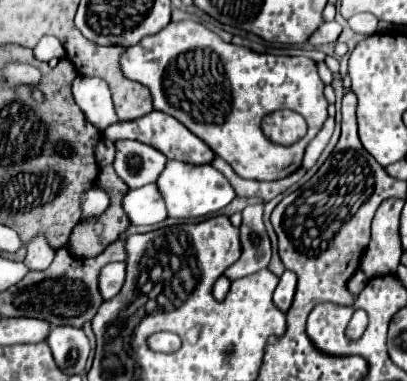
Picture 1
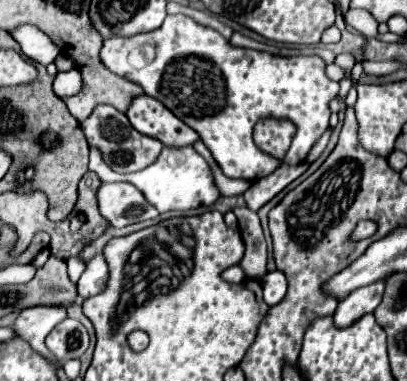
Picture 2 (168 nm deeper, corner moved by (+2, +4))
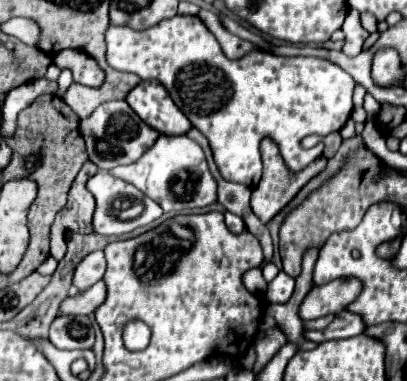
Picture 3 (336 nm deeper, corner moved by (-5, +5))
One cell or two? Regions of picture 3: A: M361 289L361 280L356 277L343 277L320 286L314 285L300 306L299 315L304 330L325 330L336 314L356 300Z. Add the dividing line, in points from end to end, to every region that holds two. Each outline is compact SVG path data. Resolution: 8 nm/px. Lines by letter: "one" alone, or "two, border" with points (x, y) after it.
A: two, border (334, 315), (327, 313), (314, 319), (302, 320)

